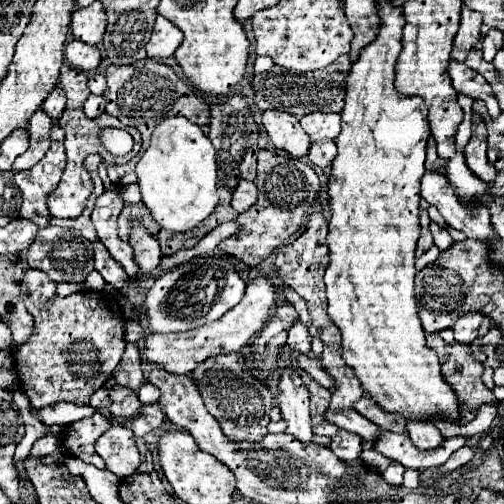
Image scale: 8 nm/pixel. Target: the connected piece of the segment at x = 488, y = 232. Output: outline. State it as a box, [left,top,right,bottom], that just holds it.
[421,172,493,244]

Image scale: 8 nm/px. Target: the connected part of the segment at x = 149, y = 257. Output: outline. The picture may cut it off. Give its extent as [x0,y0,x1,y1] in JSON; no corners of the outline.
[129,220,161,274]

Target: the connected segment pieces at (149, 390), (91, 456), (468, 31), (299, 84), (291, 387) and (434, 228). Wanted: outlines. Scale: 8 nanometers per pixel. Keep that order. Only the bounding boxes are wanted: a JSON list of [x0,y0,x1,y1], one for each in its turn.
[[137,382,161,404],[63,412,111,468],[451,6,481,62],[253,56,351,118],[279,364,311,442],[431,222,453,250]]

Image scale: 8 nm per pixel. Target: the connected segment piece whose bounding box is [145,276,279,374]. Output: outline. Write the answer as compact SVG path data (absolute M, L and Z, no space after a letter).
M265 276L255 278L247 286L243 300L235 308L231 308L225 316L221 316L219 320L209 322L195 330L185 330L185 332L177 332L177 334L149 334L145 340L145 362L151 366L161 366L173 374L189 374L203 360L207 360L211 356L239 352L265 326L269 312L273 312L277 302L279 302L279 288L273 286L271 278L265 278Z

